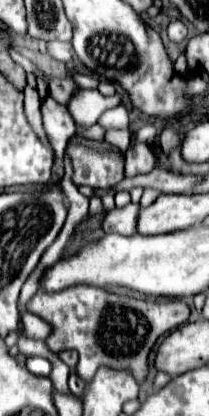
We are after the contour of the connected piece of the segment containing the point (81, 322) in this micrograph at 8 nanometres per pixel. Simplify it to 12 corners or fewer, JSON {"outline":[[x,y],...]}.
{"outline":[[91,285],[39,289],[25,307],[53,325],[77,375],[127,371],[141,385],[155,341],[189,319]]}

